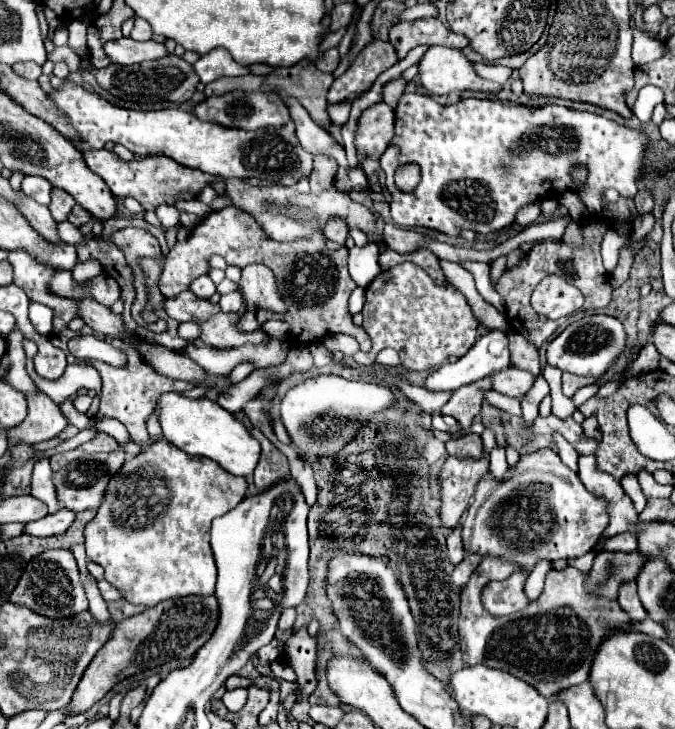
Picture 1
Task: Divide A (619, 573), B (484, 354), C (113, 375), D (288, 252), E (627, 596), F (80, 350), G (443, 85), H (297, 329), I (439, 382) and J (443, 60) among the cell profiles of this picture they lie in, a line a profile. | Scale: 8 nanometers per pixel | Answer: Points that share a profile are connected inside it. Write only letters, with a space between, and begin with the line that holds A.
A
B I
C
D H
E
F
G J

